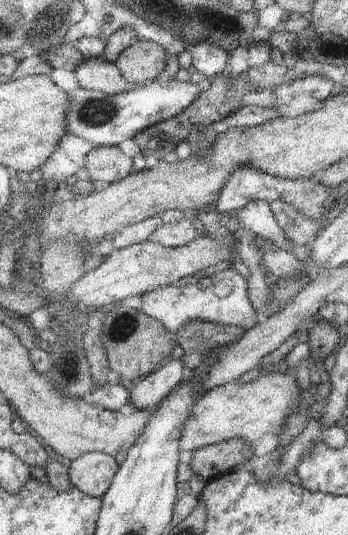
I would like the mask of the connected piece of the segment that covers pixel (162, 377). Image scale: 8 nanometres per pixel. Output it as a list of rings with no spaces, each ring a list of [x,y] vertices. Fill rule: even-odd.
[[[182,358],[170,359],[152,375],[146,376],[134,384],[130,390],[133,405],[129,406],[129,411],[157,409],[188,374],[189,370]]]

